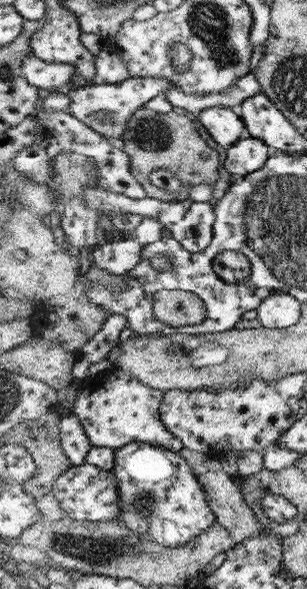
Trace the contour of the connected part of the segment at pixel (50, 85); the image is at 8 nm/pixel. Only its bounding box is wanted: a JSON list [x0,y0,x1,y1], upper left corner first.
[23,55,77,92]

